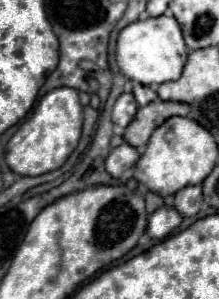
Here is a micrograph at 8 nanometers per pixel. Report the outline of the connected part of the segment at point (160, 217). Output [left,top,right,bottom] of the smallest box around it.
[146,208,182,240]

